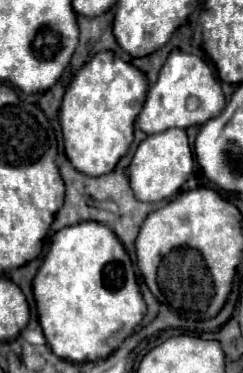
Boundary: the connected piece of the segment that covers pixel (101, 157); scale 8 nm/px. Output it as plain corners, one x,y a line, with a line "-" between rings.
98,52
76,72
60,108
64,150
76,170
88,176
102,176
114,170
134,140
134,120
144,106
146,92
146,74
116,58
114,52

